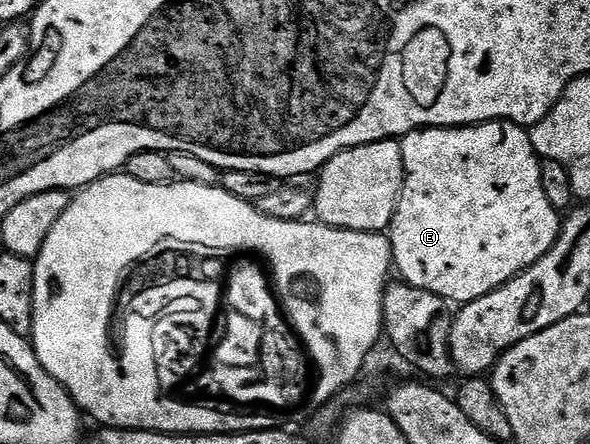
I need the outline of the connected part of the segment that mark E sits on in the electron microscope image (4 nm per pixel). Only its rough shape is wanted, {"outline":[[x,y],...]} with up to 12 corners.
{"outline":[[526,127],[402,137],[406,283],[462,306],[555,244]]}

